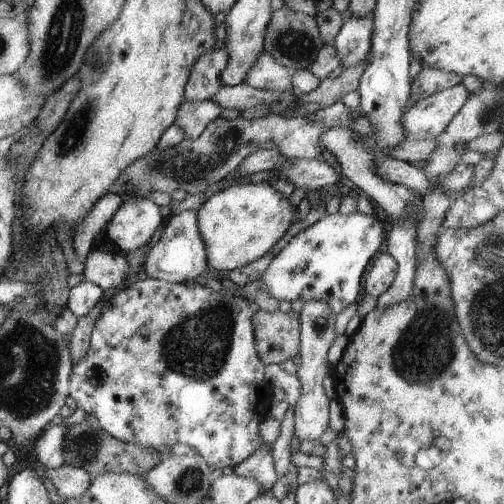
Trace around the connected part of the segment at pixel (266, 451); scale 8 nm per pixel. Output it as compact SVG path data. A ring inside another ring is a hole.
M266 443L233 469L239 477L259 482L262 493L268 494L269 490L277 483L278 475L275 471L270 445Z

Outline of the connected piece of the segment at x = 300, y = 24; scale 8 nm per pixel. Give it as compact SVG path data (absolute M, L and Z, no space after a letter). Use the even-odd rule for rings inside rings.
M288 7L273 10L263 42L263 50L270 53L282 66L293 71L309 70L310 64L317 58L319 50L324 45L315 17L297 13Z

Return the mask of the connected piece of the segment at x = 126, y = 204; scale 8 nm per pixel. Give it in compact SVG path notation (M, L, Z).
M141 196L124 201L105 226L108 238L127 253L150 242L160 224L164 224L166 210L154 201Z

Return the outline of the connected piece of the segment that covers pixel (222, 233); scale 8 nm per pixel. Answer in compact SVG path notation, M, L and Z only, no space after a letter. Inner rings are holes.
M238 182L214 193L196 210L209 268L233 273L258 260L286 234L294 223L296 210L289 198L285 198L268 182Z

